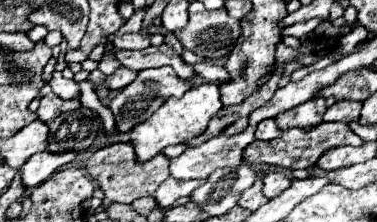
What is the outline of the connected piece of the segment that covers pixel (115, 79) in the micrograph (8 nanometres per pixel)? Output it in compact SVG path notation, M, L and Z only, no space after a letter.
M118 67L118 69L106 79L104 85L106 85L108 89L118 91L118 89L124 89L128 83L132 83L136 77L138 77L138 71L130 71L128 67Z

